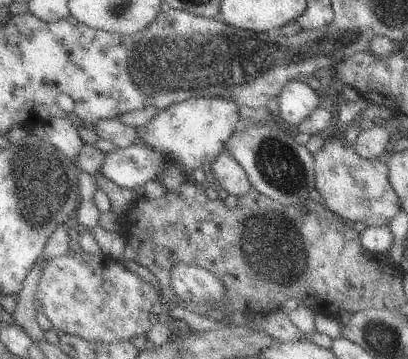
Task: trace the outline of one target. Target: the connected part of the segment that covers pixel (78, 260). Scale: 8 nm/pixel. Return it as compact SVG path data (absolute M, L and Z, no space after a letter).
M79 252L74 255L63 255L52 259L43 270L36 298L42 304L43 313L51 322L52 328L62 330L66 335L82 337L88 342L113 343L119 340L129 341L130 338L146 334L154 321L151 306L154 306L155 292L146 282L140 281L135 274L126 270L113 258L101 254L91 255Z

